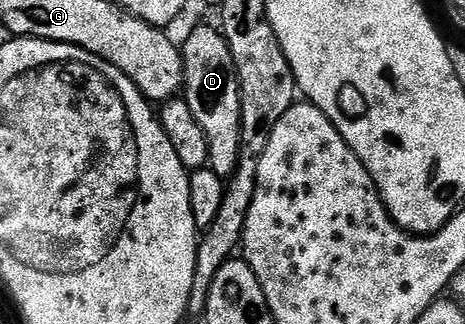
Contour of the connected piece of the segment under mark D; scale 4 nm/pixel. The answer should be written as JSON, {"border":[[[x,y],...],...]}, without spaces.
{"border":[[[201,25],[193,29],[180,46],[181,72],[183,74],[183,100],[191,107],[191,115],[199,119],[199,127],[203,127],[203,135],[207,135],[209,148],[208,168],[213,169],[222,179],[232,177],[237,158],[241,155],[241,88],[237,82],[237,68],[231,55],[231,47],[220,28]]]}

